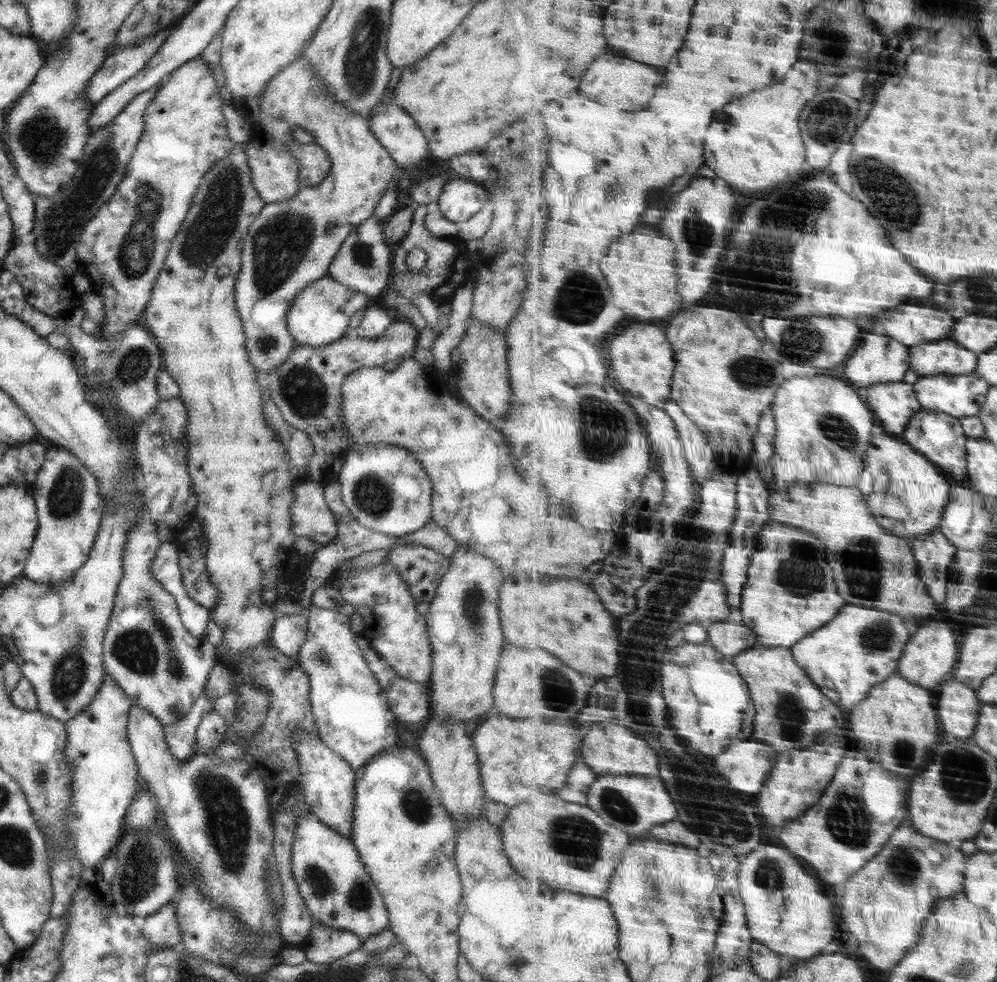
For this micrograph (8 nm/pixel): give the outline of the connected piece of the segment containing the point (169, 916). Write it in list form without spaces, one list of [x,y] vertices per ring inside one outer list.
[[[175,901],[165,904],[158,912],[141,920],[142,934],[149,948],[177,946],[181,942],[181,930],[176,918]]]

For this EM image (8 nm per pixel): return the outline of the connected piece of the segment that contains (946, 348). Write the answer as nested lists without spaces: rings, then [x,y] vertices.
[[[948,338],[948,340],[931,342],[932,344],[926,343],[911,347],[912,372],[920,372],[926,377],[932,376],[932,374],[972,374],[972,372],[978,372],[979,354],[966,348],[960,341]]]

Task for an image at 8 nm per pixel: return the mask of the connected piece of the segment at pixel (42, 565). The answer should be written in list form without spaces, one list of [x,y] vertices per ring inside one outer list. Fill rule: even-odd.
[[[48,445],[36,480],[28,484],[34,505],[38,530],[23,570],[25,578],[38,584],[59,586],[84,567],[102,523],[102,497],[97,478],[65,448]]]

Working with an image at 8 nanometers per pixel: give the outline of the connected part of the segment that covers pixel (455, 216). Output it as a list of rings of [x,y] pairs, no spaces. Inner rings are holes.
[[[457,177],[446,181],[438,203],[443,216],[457,223],[472,218],[488,198],[481,183]]]

